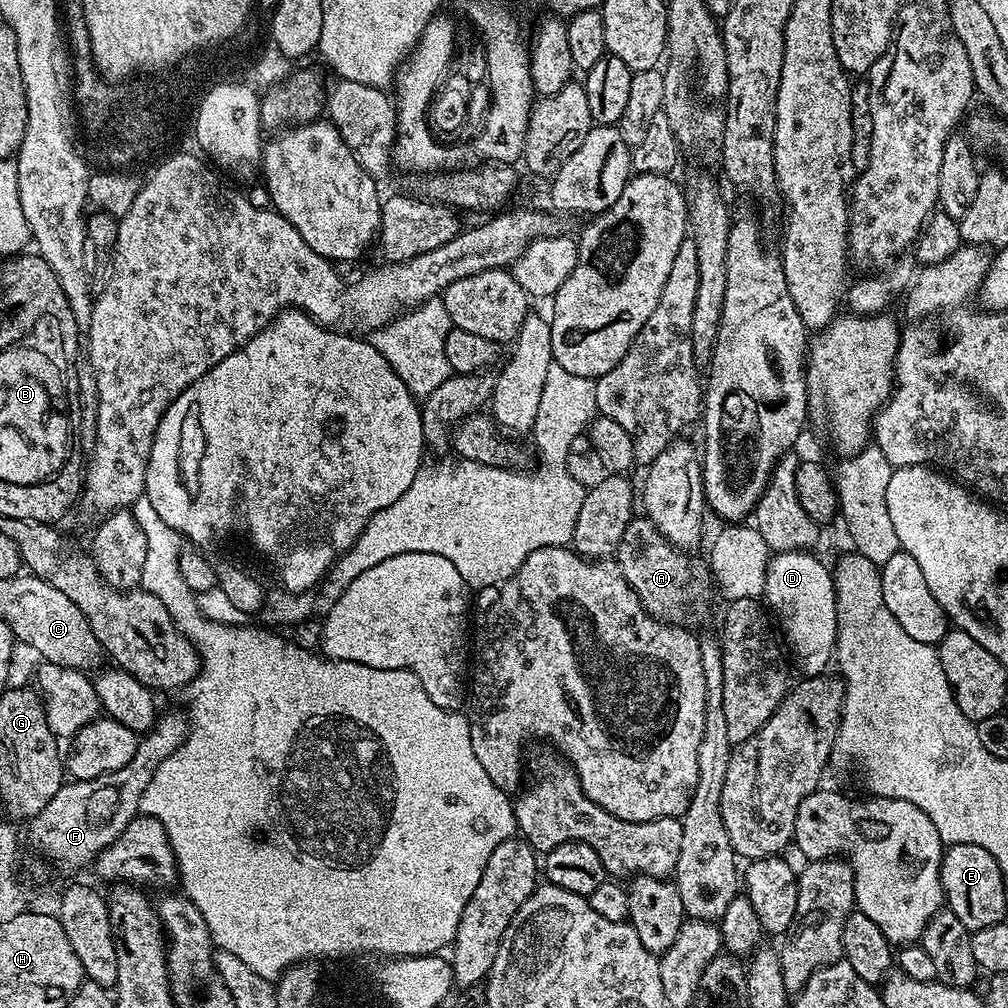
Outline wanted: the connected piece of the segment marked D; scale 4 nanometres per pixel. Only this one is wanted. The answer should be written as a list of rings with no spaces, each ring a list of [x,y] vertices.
[[[806,550],[799,552],[775,553],[768,563],[767,576],[764,579],[763,595],[767,605],[778,614],[784,634],[790,644],[789,651],[793,652],[796,664],[803,677],[823,675],[828,664],[831,665],[835,655],[837,636],[837,606],[836,606],[836,585],[832,580],[831,569],[828,569]]]

